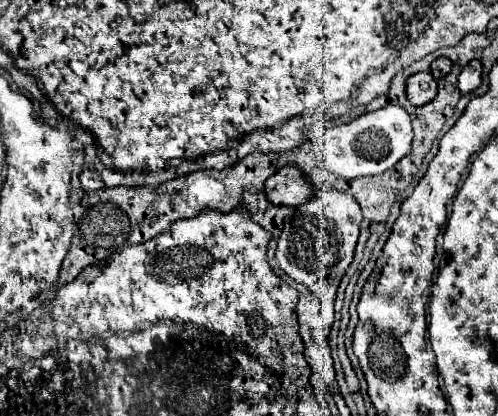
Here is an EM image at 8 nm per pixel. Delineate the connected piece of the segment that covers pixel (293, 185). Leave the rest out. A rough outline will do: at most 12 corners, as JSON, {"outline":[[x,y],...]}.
{"outline":[[296,166],[280,168],[266,182],[276,206],[300,206],[312,182]]}

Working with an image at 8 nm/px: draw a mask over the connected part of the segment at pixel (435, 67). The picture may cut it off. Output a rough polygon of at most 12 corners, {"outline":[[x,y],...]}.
{"outline":[[438,58],[430,72],[434,78],[444,78],[452,68],[448,58]]}

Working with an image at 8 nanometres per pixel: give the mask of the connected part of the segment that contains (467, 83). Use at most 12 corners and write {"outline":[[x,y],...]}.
{"outline":[[472,60],[458,76],[462,94],[482,84],[482,64]]}

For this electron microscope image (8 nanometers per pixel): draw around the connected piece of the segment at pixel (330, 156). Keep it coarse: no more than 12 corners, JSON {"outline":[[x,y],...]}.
{"outline":[[402,106],[362,114],[312,144],[326,170],[350,180],[410,154]]}

